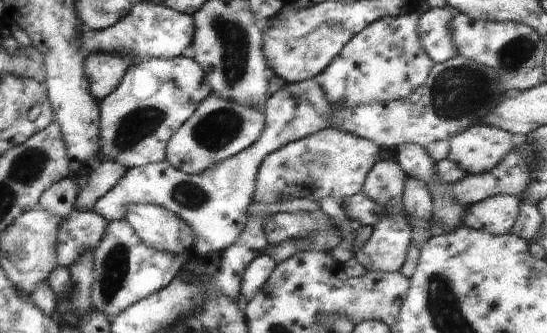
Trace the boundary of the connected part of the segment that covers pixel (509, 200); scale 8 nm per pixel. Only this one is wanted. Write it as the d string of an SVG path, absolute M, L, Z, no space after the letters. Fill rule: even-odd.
M495 195L472 204L463 215L463 226L489 233L512 233L518 219L521 199L511 195Z

